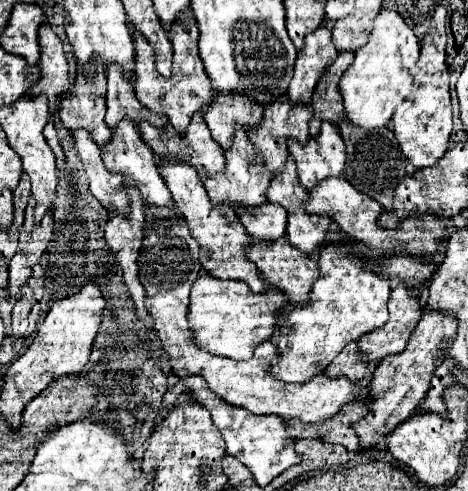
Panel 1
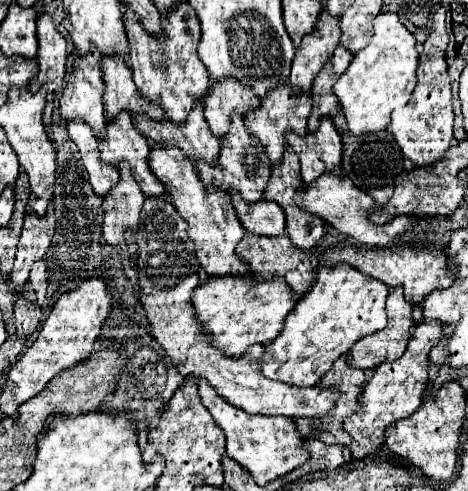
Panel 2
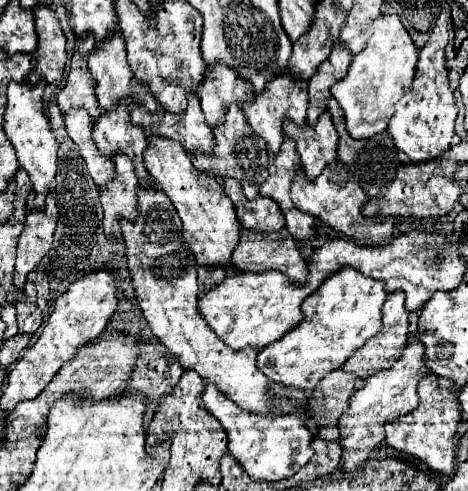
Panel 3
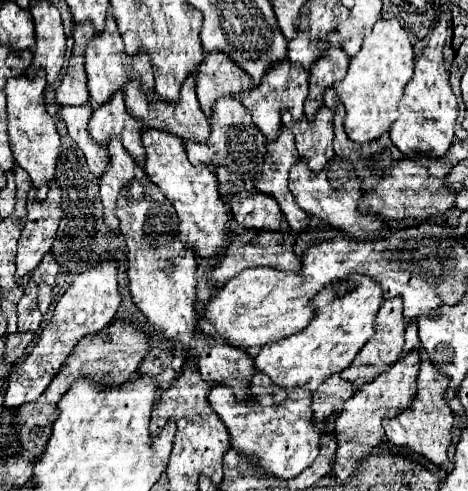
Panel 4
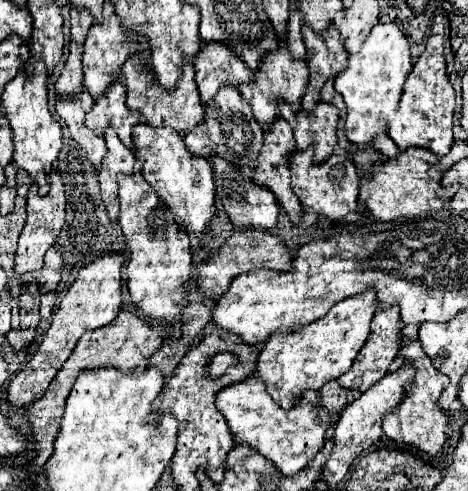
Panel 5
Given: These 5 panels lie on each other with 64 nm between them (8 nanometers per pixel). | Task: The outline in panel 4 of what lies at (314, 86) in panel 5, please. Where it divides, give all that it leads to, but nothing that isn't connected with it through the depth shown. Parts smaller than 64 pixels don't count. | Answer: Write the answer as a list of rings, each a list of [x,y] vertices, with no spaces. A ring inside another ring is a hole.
[[[330,46],[328,52],[312,66],[310,72],[310,94],[304,102],[304,114],[308,120],[324,106],[324,92],[336,80],[340,80],[350,64],[350,56],[340,46]]]

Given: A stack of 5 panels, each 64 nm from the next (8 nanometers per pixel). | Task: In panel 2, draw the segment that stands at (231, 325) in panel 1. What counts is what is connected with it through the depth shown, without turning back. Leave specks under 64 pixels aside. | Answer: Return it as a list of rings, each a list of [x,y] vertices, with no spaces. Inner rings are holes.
[[[208,278],[208,282],[194,288],[194,310],[212,346],[226,356],[238,358],[248,352],[252,344],[270,344],[284,328],[284,318],[296,306],[298,294],[286,288],[282,278],[248,280],[248,278]]]

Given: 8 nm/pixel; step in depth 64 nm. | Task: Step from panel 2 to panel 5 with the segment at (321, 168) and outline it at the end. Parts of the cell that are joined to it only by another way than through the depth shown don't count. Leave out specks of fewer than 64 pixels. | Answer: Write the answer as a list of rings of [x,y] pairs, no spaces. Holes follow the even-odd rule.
[[[280,102],[280,116],[292,126],[296,148],[306,150],[314,148],[314,164],[322,164],[336,146],[336,120],[338,108],[332,104],[316,104],[312,112],[300,110],[298,114],[288,108],[288,104]]]

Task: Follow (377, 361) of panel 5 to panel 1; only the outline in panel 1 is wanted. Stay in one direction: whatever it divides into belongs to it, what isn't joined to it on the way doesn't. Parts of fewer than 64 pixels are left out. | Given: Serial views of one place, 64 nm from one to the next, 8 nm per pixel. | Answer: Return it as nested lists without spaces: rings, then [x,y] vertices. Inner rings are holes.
[[[398,284],[392,290],[388,312],[390,318],[382,328],[364,334],[358,340],[360,352],[364,352],[372,362],[382,360],[388,354],[400,354],[406,348],[406,342],[422,316],[418,298],[410,294],[406,284]]]

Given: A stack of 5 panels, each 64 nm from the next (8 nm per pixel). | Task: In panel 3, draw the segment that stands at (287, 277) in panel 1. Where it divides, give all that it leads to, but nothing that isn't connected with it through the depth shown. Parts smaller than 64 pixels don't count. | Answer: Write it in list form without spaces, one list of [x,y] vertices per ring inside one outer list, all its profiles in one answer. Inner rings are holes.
[[[286,228],[278,232],[256,232],[256,230],[242,230],[240,232],[240,242],[236,244],[232,252],[232,264],[238,270],[252,270],[252,272],[266,272],[266,270],[278,270],[284,276],[288,276],[296,284],[304,284],[308,278],[308,262],[302,258],[300,250],[296,248],[294,238],[286,232]]]

